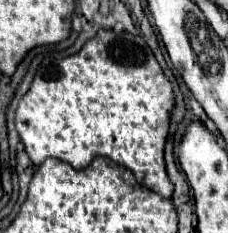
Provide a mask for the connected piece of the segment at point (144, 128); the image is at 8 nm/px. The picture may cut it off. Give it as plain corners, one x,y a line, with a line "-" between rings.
100,30
98,36
88,40
78,54
54,60
38,70
30,90
18,104
16,130
26,146
30,160
36,166
46,158
58,158
80,170
90,166
96,156
106,156
132,170
142,186
154,190
164,198
170,198
174,186
166,174
164,146
168,138
172,108
172,84
164,76
144,38
130,32
114,34
112,30

